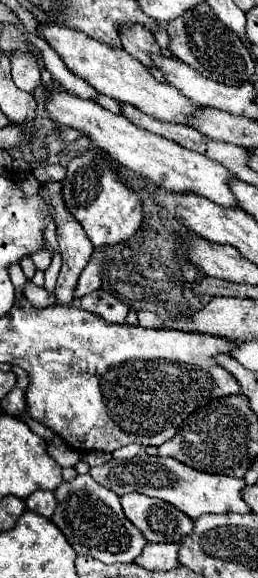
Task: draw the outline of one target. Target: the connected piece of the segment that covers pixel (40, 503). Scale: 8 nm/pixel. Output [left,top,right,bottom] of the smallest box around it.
[26,491,56,517]

